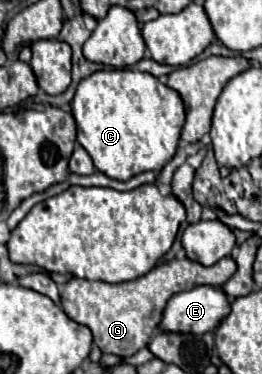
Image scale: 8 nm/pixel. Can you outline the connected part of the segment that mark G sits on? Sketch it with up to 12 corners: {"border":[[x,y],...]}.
{"border":[[170,260],[120,284],[72,278],[62,310],[104,354],[148,346],[168,300],[236,272]]}

